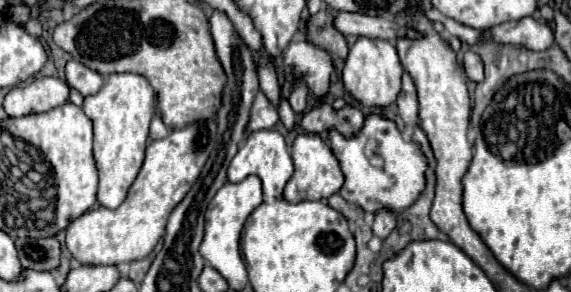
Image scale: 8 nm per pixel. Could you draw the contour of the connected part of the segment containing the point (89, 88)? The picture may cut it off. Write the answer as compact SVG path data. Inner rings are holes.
M70 60L66 64L66 82L76 88L82 96L94 96L104 86L104 80L98 72L92 72L90 68L84 68L84 64Z

